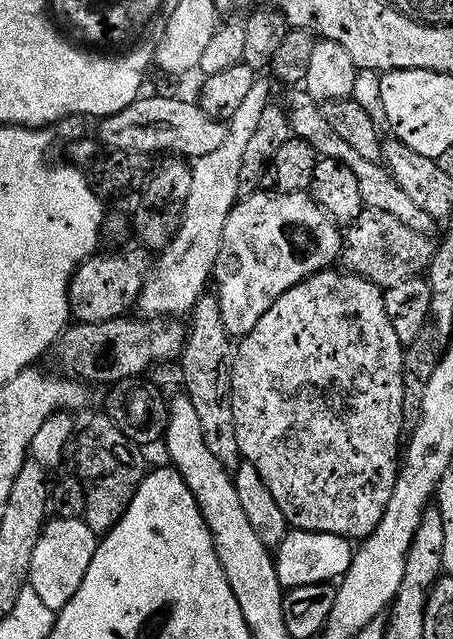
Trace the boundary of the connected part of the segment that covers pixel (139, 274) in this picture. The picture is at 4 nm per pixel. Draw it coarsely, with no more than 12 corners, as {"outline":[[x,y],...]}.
{"outline":[[143,247],[87,258],[71,279],[71,316],[128,316],[153,268]]}

